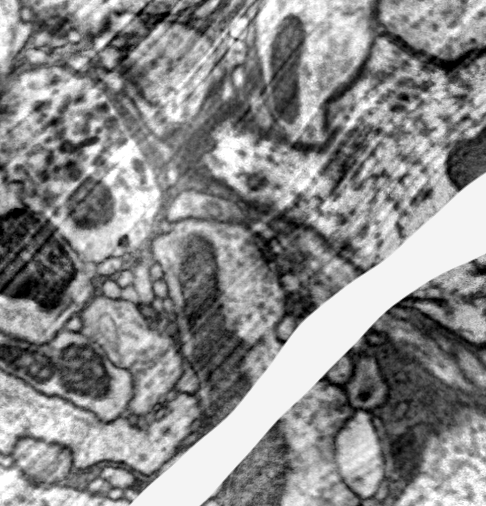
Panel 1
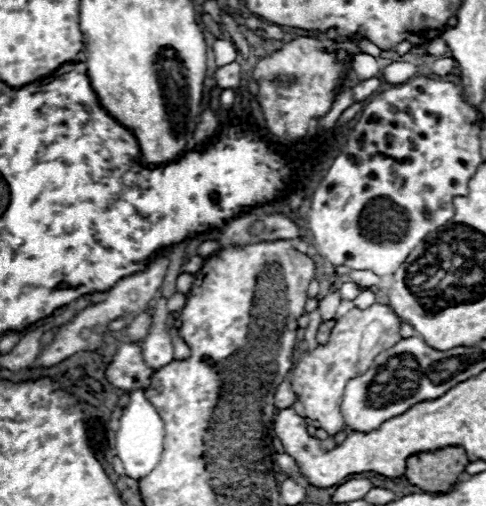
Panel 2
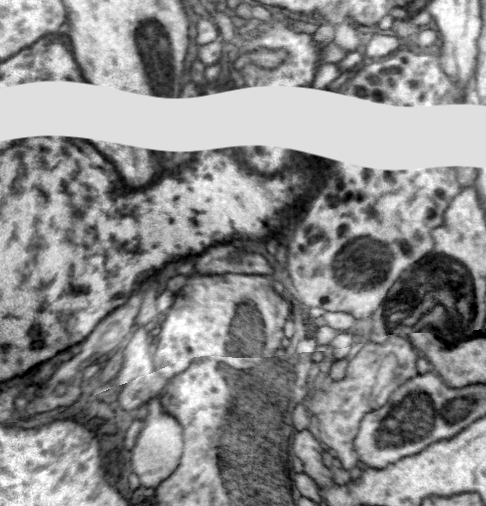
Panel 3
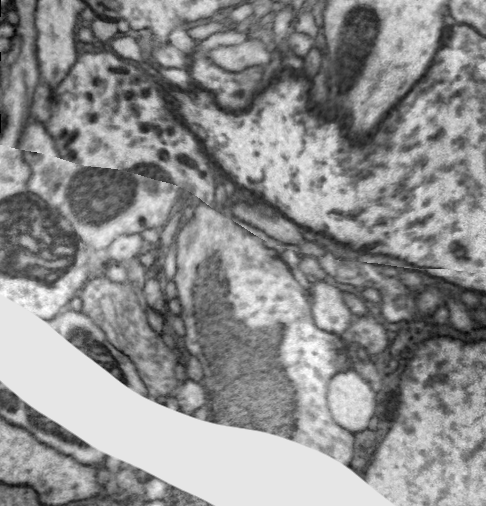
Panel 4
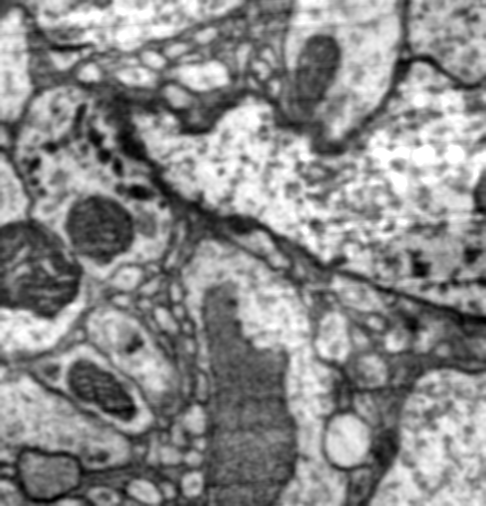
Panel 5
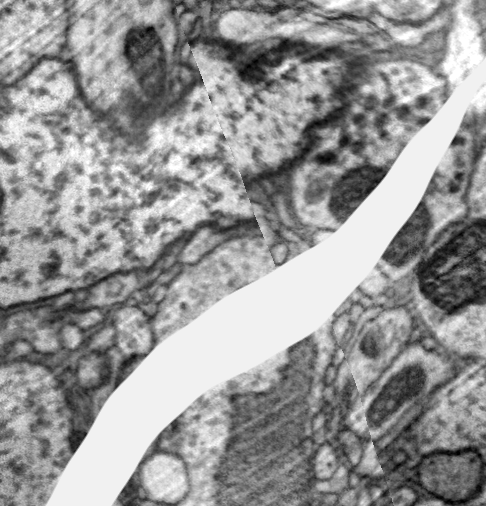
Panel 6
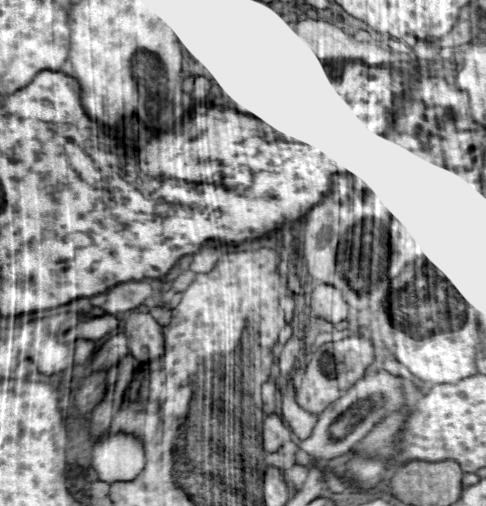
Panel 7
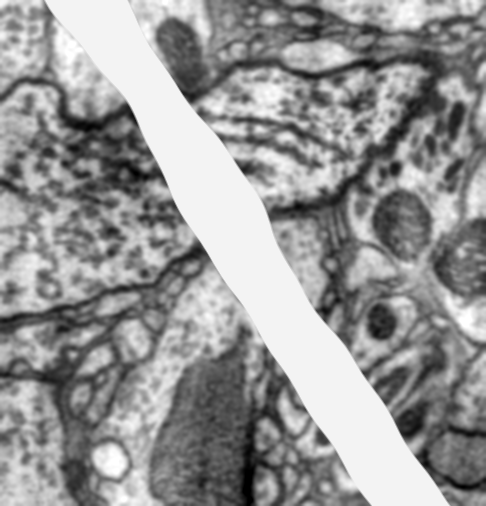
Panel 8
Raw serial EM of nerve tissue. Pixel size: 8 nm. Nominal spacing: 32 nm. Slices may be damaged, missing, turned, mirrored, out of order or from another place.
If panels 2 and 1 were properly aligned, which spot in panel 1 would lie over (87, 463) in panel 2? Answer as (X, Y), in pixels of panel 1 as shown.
(419, 488)

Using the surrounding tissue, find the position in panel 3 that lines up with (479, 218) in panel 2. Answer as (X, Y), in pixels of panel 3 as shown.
(457, 249)

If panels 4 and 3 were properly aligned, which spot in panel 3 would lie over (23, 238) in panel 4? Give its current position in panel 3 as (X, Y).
(437, 300)

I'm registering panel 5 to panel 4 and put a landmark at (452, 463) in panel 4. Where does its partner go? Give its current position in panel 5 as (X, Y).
(453, 493)

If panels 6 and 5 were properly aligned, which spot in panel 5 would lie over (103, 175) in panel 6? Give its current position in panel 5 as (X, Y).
(369, 174)

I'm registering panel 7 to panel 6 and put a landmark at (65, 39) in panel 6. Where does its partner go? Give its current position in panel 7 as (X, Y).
(66, 55)

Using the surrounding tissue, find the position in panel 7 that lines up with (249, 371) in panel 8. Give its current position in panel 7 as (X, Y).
(256, 370)

